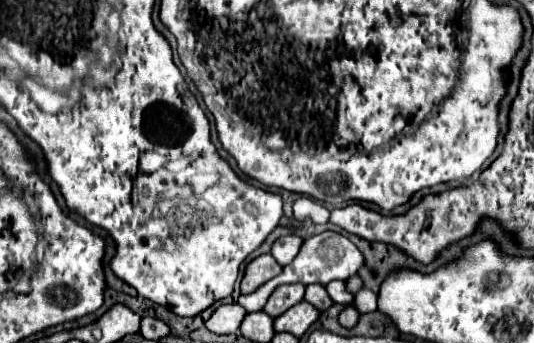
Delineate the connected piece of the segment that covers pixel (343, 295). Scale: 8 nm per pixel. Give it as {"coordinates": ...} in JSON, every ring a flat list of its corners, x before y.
{"coordinates":[[332,281,326,285,326,291,328,295,332,297,334,303,342,303,342,305,350,305,354,301,354,297,346,291,346,285,344,281]]}

